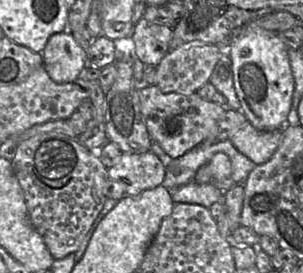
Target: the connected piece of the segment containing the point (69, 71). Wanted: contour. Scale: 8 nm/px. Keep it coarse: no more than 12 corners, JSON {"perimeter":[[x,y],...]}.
{"perimeter":[[69,31],[53,34],[42,57],[59,84],[76,80],[86,53]]}

